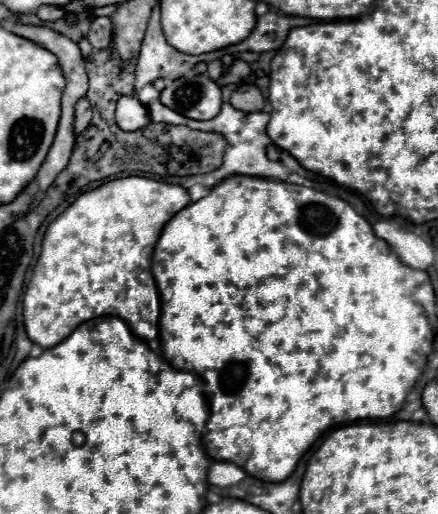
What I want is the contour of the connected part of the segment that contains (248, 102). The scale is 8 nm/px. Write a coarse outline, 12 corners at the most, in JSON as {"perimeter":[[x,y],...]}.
{"perimeter":[[240,85],[232,91],[232,107],[262,111],[264,97],[256,85]]}

